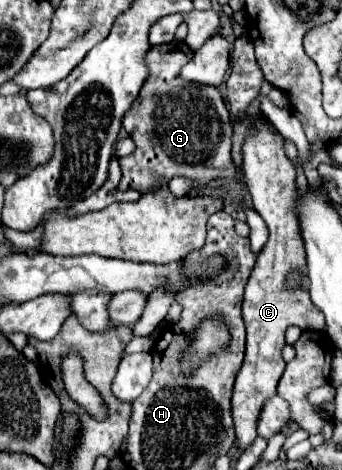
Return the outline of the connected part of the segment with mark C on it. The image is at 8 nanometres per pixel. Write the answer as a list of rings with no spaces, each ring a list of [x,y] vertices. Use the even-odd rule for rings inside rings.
[[[258,124],[256,132],[246,138],[246,144],[242,146],[242,154],[244,154],[242,170],[248,182],[252,206],[264,218],[270,230],[270,238],[262,248],[262,252],[258,254],[252,276],[246,284],[244,304],[242,304],[242,320],[246,326],[246,358],[236,376],[234,394],[232,394],[232,420],[236,432],[234,444],[240,454],[244,454],[248,446],[252,446],[252,442],[258,438],[256,428],[258,428],[258,416],[262,412],[264,402],[276,396],[276,386],[286,366],[286,362],[280,356],[286,328],[290,324],[296,324],[300,328],[324,330],[324,316],[312,304],[308,290],[286,288],[286,274],[292,268],[306,266],[306,256],[304,256],[304,244],[300,234],[300,220],[296,212],[296,200],[298,200],[296,172],[292,162],[284,154],[284,138],[276,134],[272,128],[268,128],[266,124]]]

